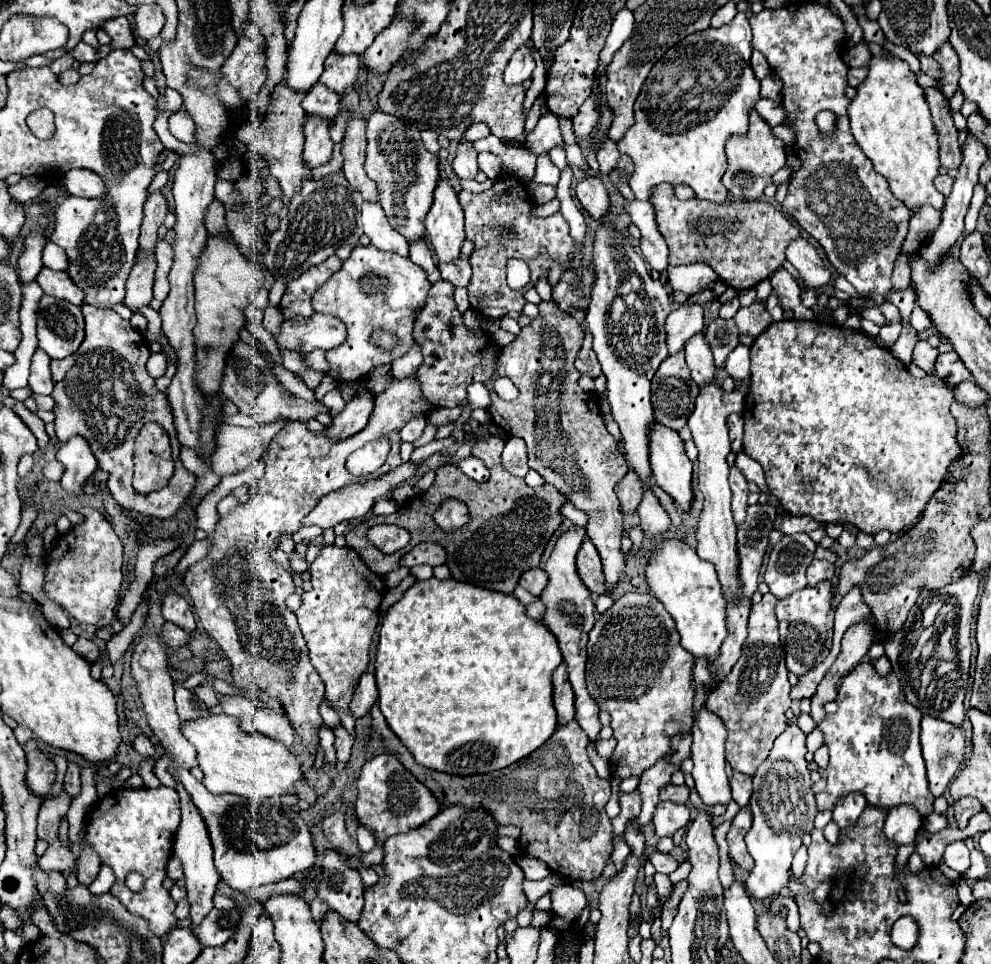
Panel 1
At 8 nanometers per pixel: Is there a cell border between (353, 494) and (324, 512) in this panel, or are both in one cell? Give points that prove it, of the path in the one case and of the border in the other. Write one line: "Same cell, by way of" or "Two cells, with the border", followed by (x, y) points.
Same cell, by way of (338, 503)

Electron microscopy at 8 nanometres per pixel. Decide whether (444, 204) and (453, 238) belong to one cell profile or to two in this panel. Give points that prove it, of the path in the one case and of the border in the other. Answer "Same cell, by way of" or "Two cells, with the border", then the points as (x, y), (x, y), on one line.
Same cell, by way of (445, 221)

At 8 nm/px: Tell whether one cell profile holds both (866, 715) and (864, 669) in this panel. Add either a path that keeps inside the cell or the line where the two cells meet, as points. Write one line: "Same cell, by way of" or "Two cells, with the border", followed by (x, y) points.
Same cell, by way of (856, 713)

